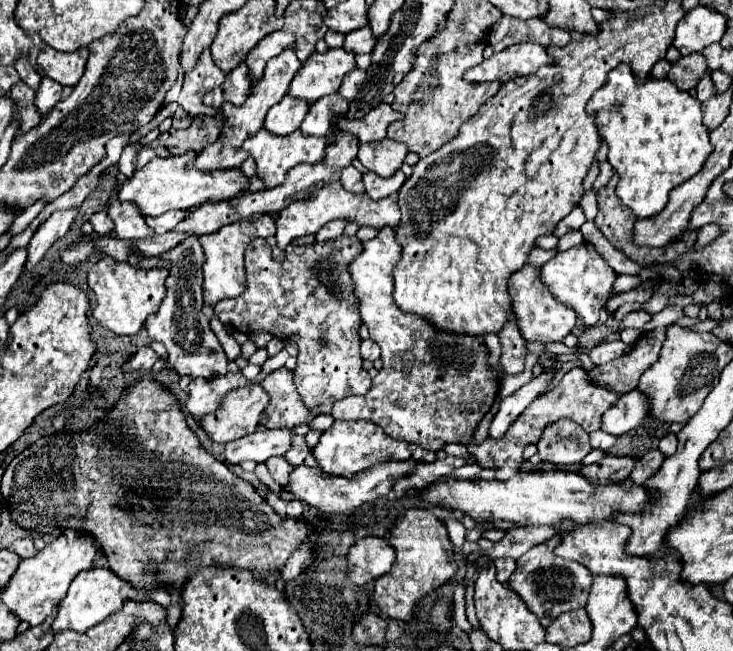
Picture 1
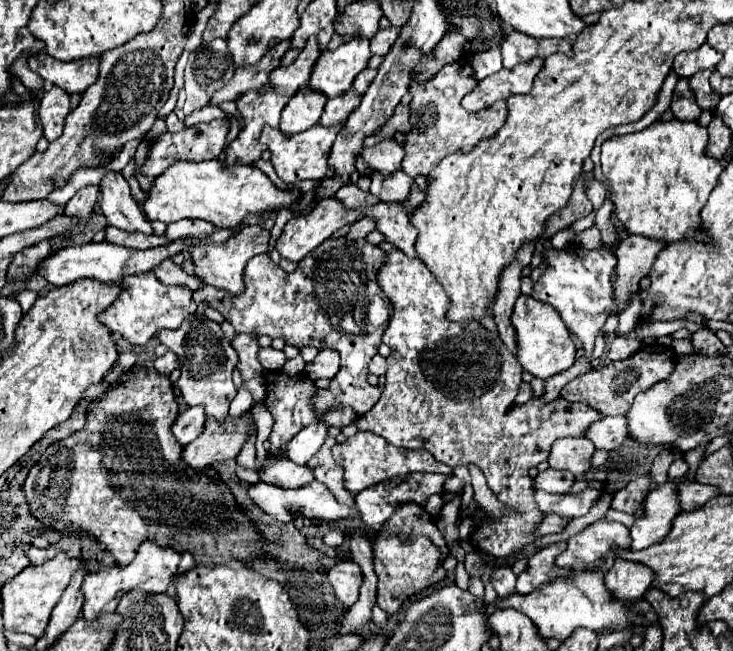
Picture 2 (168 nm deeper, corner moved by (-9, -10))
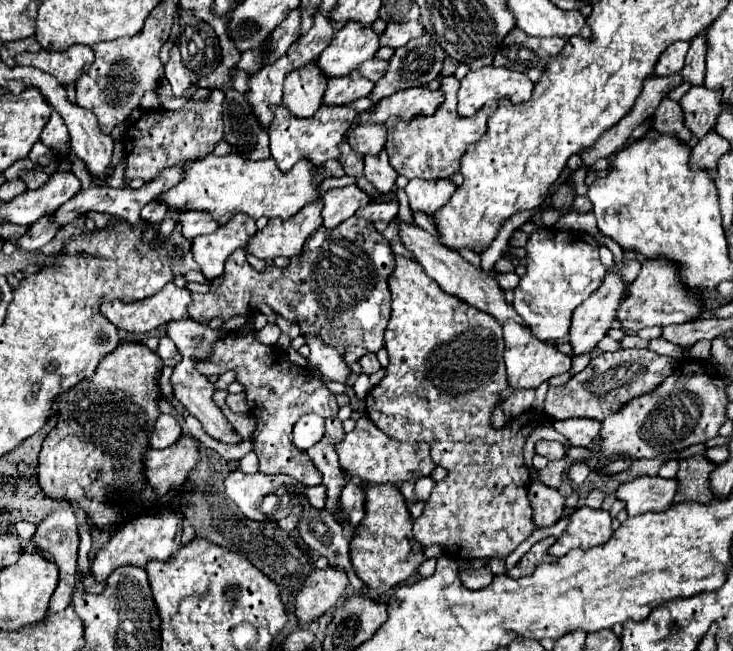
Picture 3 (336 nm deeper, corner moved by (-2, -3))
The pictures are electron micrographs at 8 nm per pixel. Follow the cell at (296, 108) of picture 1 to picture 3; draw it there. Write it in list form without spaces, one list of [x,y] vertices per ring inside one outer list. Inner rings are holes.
[[[314,64],[294,70],[286,76],[282,104],[292,116],[310,118],[322,104],[326,84],[328,80],[322,80],[322,72],[318,72]]]

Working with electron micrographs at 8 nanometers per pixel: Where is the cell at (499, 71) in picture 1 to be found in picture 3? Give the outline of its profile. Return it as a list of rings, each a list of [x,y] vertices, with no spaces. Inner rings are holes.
[[[486,66],[476,72],[468,72],[460,80],[458,90],[458,114],[474,116],[488,100],[510,98],[516,104],[530,100],[534,90],[532,80],[526,72]]]

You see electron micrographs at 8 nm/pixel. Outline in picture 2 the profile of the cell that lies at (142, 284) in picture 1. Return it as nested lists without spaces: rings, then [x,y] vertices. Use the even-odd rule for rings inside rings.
[[[151,271],[145,275],[133,275],[123,281],[127,289],[121,291],[121,295],[113,301],[109,309],[99,313],[99,321],[105,323],[111,331],[121,333],[129,343],[145,345],[161,329],[177,329],[181,327],[183,319],[189,317],[193,291],[189,291],[187,287],[163,285],[161,281],[157,281],[157,277]]]

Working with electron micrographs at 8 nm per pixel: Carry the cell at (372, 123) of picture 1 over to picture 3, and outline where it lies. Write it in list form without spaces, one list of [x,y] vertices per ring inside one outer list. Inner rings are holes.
[[[410,88],[396,92],[388,98],[382,98],[376,108],[370,112],[372,122],[386,122],[388,116],[398,116],[402,120],[410,120],[410,116],[418,112],[434,112],[438,104],[442,102],[442,92],[440,90],[428,90],[428,88]]]

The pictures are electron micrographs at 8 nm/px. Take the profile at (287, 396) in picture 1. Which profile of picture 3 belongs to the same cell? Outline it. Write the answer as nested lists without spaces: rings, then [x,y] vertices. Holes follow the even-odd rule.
[[[222,334],[222,340],[214,346],[214,356],[198,364],[198,370],[206,376],[224,374],[226,370],[236,372],[236,380],[246,386],[246,398],[252,416],[256,418],[256,428],[260,428],[254,436],[254,452],[260,460],[258,472],[262,474],[288,474],[306,486],[316,486],[322,482],[320,472],[310,464],[306,452],[294,448],[290,436],[296,420],[311,412],[318,412],[323,418],[338,414],[336,396],[324,386],[324,382],[306,368],[292,364],[286,352],[280,348],[266,348],[256,340],[256,334]]]

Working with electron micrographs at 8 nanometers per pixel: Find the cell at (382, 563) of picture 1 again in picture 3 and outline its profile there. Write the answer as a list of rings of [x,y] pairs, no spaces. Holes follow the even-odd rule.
[[[328,566],[324,570],[312,570],[294,600],[300,624],[306,626],[320,614],[334,608],[336,602],[344,596],[346,586],[348,586],[348,576],[340,568]]]

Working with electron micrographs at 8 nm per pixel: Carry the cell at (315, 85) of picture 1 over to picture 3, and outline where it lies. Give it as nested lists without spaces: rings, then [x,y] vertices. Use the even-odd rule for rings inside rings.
[[[346,24],[326,50],[318,56],[316,64],[326,78],[346,76],[358,68],[364,60],[374,58],[378,50],[378,34],[370,26],[362,24]]]

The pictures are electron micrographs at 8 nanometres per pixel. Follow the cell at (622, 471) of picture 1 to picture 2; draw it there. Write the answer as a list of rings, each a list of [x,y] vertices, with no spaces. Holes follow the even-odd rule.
[[[583,489],[581,493],[571,493],[571,495],[549,495],[545,491],[535,491],[535,501],[539,505],[539,509],[549,515],[549,513],[557,513],[561,517],[581,517],[585,515],[601,497],[601,493],[605,491],[597,491],[597,489]]]

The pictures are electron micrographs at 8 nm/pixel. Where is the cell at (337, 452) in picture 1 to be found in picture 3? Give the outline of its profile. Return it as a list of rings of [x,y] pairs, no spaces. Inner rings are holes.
[[[362,414],[356,420],[356,426],[352,432],[344,436],[342,442],[338,442],[336,452],[340,456],[340,466],[344,472],[350,474],[352,482],[362,484],[400,484],[400,482],[416,482],[418,478],[430,476],[436,464],[430,456],[430,446],[426,443],[402,443],[388,438],[382,430],[378,430],[366,414]]]

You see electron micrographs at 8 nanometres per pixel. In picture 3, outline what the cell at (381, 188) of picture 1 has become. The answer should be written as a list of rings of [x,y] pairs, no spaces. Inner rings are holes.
[[[382,150],[378,156],[366,156],[364,158],[366,166],[364,166],[364,176],[370,184],[374,184],[374,188],[382,194],[390,192],[396,184],[398,174],[394,172],[394,168],[390,168],[388,162],[388,154],[386,150]]]

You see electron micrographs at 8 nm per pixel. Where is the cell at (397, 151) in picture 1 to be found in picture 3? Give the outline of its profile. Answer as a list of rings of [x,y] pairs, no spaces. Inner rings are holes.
[[[362,124],[356,126],[354,132],[348,136],[348,142],[354,152],[360,154],[378,154],[386,144],[386,128],[384,124]]]

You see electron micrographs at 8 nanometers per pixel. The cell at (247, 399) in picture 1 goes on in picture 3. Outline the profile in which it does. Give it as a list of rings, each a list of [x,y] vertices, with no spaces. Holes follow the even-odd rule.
[[[182,436],[172,446],[146,454],[146,478],[156,490],[156,500],[178,490],[198,460],[200,448],[198,440],[192,436]]]

